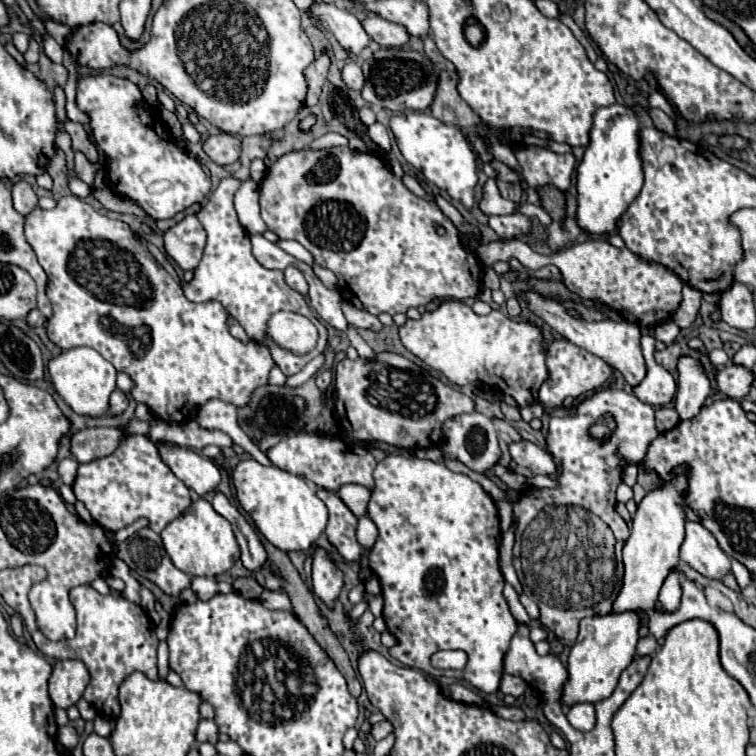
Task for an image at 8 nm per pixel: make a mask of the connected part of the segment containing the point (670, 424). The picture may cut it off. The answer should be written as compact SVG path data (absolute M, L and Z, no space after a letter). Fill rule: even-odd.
M670 406L656 408L656 428L660 432L672 430L676 424L678 424L678 414L676 414L674 408L670 408Z

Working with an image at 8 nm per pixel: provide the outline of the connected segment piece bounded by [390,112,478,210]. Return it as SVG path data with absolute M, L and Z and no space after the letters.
M402 112L392 116L390 128L394 132L402 156L410 166L420 170L438 188L446 190L448 196L460 202L466 210L474 206L474 186L478 184L476 152L472 150L472 144L468 142L460 126L444 124L430 112Z

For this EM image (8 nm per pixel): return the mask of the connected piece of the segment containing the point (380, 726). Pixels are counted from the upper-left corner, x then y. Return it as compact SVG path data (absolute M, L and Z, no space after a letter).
M388 720L378 722L378 724L372 726L372 738L374 738L374 740L382 740L382 738L386 738L392 730L394 730L392 722L388 722Z

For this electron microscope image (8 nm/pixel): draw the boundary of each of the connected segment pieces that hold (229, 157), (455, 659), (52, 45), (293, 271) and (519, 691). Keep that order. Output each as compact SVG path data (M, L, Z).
M220 132L216 136L208 136L202 142L202 148L212 158L212 162L216 162L218 166L234 164L242 152L240 140L232 134L226 134L226 132Z
M440 650L432 656L432 666L434 668L452 668L452 670L462 670L468 662L468 654L462 650Z
M51 36L42 39L44 53L56 63L62 63L64 48L58 44Z
M294 266L286 268L286 270L284 270L284 278L286 278L286 284L288 284L290 288L294 288L296 292L300 292L302 296L308 294L308 282L306 282L304 274L302 274L298 268L294 268Z
M504 673L501 678L499 689L505 695L512 695L518 698L523 695L526 688L527 684L521 678Z

